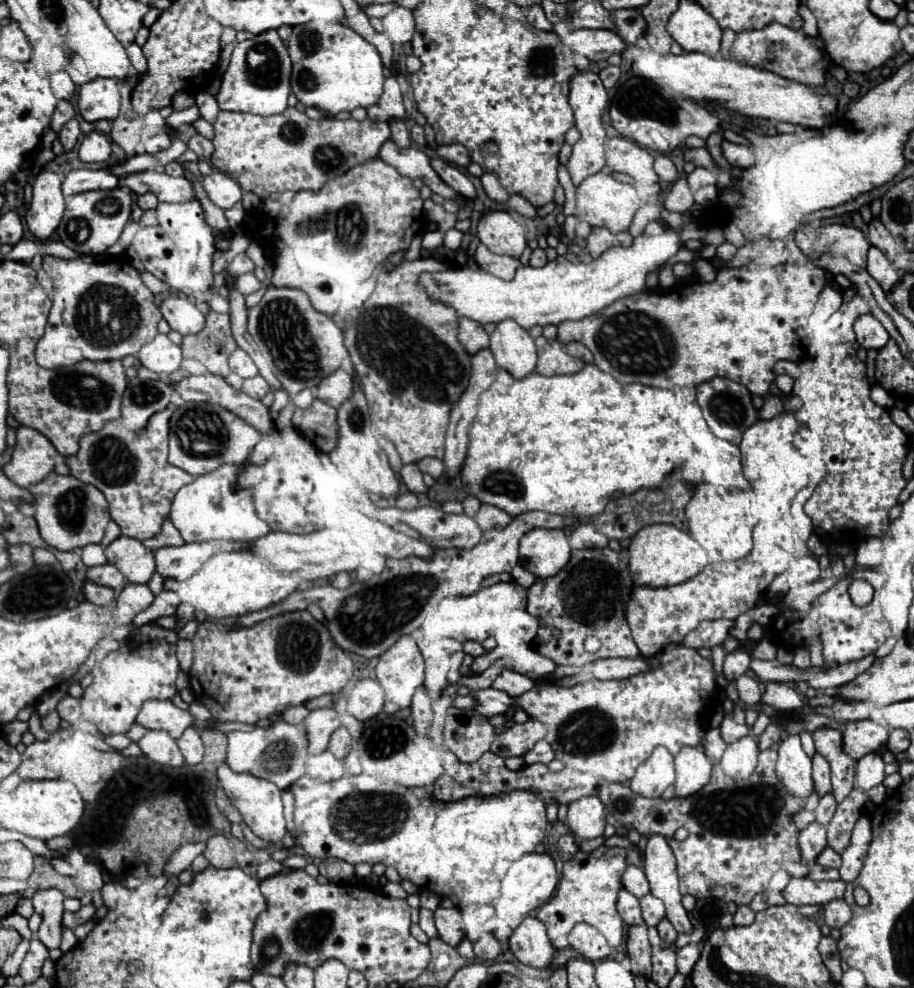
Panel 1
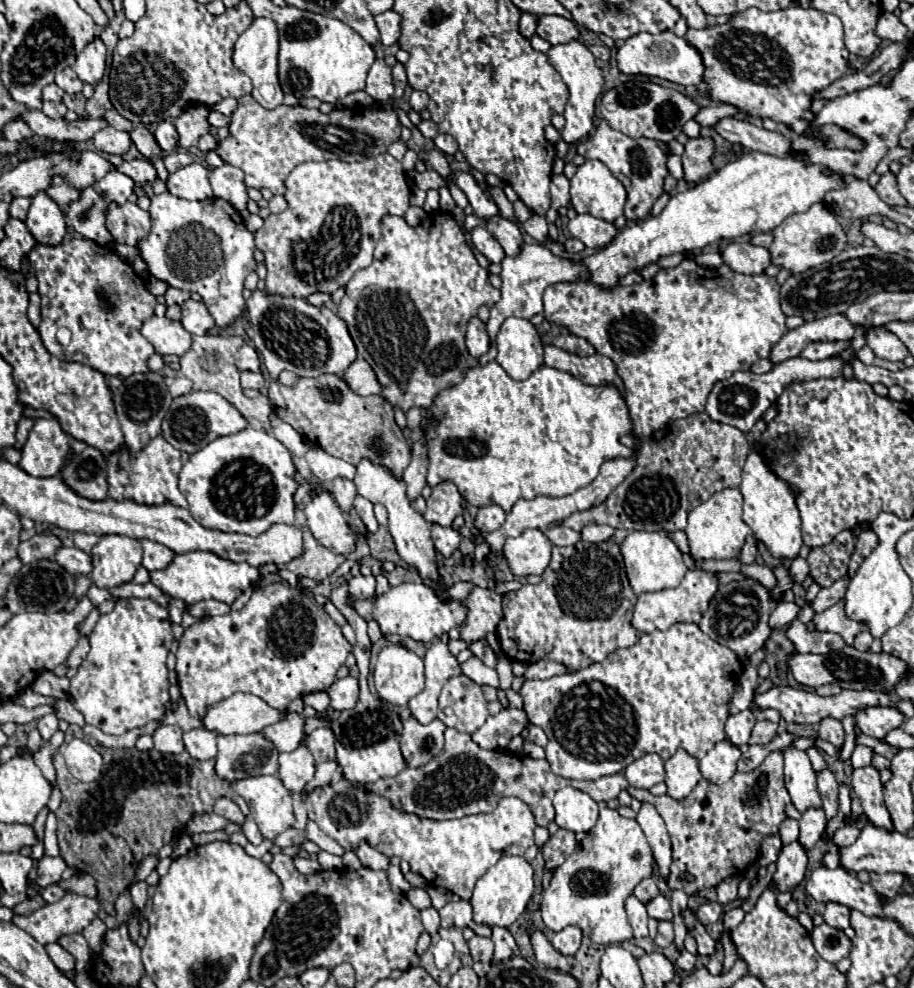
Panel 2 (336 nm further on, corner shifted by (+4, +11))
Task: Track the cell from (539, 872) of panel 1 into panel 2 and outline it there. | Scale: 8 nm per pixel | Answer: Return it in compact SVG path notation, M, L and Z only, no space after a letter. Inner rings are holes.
M505 856L495 866L491 866L475 884L471 896L473 922L487 926L503 926L509 928L525 910L529 898L533 894L533 868L523 856Z

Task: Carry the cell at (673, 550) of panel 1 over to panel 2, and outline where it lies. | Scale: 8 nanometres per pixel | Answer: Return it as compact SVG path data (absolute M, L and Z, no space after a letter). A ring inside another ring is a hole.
M629 532L629 536L621 544L621 554L629 584L637 596L643 592L677 588L687 572L679 548L667 538L665 532Z

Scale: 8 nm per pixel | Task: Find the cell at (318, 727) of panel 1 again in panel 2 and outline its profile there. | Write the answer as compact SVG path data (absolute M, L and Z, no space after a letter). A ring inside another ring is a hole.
M289 714L285 720L263 728L261 734L267 740L271 740L271 744L275 744L275 748L279 752L293 752L295 748L299 748L301 738L305 738L303 716L301 714Z

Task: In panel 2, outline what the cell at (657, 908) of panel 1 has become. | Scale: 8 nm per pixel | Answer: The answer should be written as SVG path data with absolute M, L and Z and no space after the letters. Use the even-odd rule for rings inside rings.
M659 894L657 898L653 898L649 904L647 904L647 912L651 918L655 920L673 920L673 912L671 912L671 904L669 900Z

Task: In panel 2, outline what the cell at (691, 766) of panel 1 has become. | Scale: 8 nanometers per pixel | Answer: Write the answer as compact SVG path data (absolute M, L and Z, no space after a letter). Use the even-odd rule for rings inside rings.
M677 750L665 762L665 784L667 784L667 794L671 798L675 800L687 798L699 780L701 780L699 764L685 750Z

